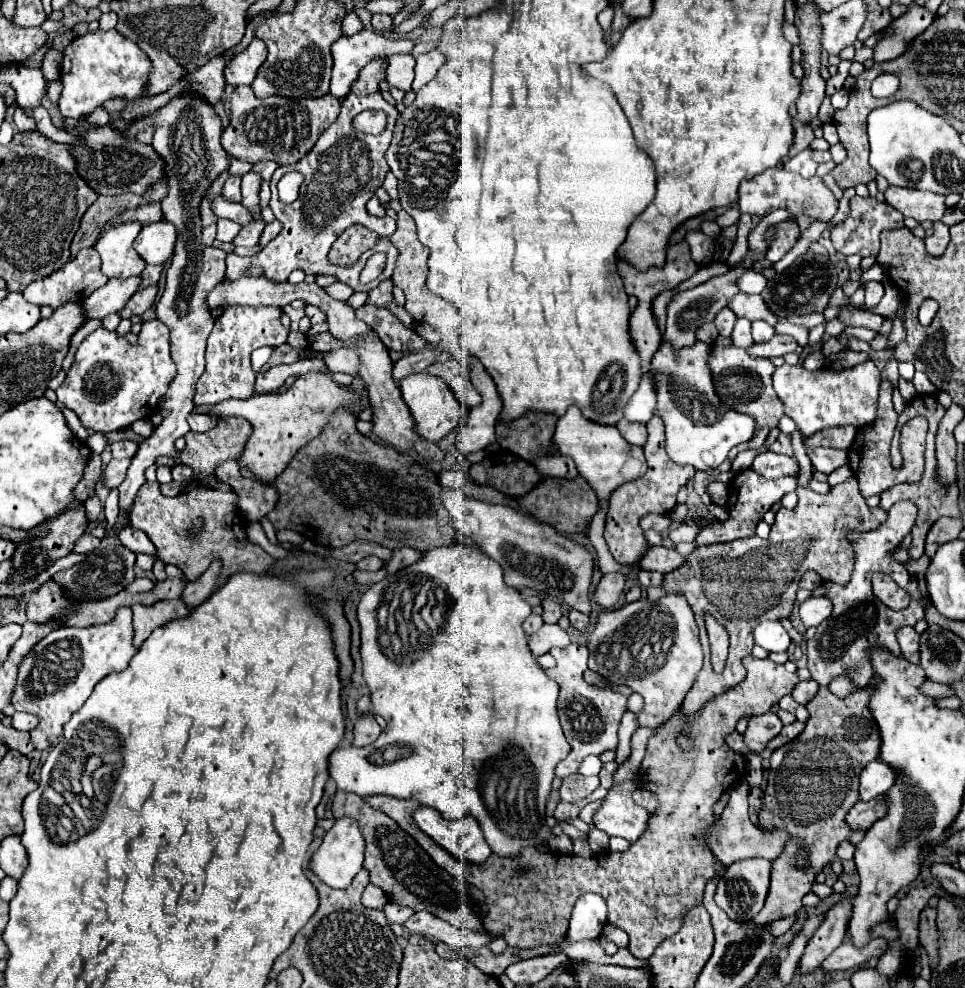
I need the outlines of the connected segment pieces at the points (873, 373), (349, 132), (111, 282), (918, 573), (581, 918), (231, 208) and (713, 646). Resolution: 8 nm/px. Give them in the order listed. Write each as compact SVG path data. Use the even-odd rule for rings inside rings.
M860 363L846 371L806 371L800 365L778 367L772 375L774 391L784 403L784 413L796 421L804 435L814 435L830 427L864 427L876 417L876 403L880 391L880 371L874 363Z
M348 93L342 99L342 111L338 115L338 119L320 135L320 139L316 141L316 145L294 165L282 165L274 171L272 179L270 179L270 187L272 187L272 199L270 199L270 207L276 215L278 221L282 221L282 231L276 239L272 239L258 255L254 257L238 257L236 253L228 253L226 257L226 275L234 277L234 275L244 275L244 267L248 265L258 265L264 269L264 277L272 279L272 281L286 281L288 275L294 269L302 269L308 275L336 275L338 281L350 285L354 291L370 291L376 287L376 283L366 283L362 285L358 281L358 275L362 271L362 267L366 265L366 259L375 253L382 252L386 255L386 265L384 265L384 279L392 277L394 271L394 261L398 257L398 249L392 245L390 235L396 231L396 220L390 216L372 217L366 213L366 201L374 195L374 191L382 185L384 175L388 171L388 165L384 161L384 153L390 147L392 141L392 129L394 129L394 121L398 117L398 111L394 105L386 103L382 99L382 93L372 93L368 97L358 97ZM366 109L382 109L388 117L388 125L386 131L382 135L368 135L362 131L356 131L352 125L352 119L366 111ZM288 171L300 171L306 179L302 183L300 189L300 197L286 205L278 199L276 193L276 183L280 181L280 177ZM354 223L360 223L364 227L368 227L370 231L378 233L378 243L371 249L360 255L360 259L352 265L352 267L340 267L340 265L332 265L328 261L328 251L332 247L332 243Z
M142 277L130 279L108 279L108 283L96 289L88 299L82 301L88 319L102 319L110 313L118 313L120 307L136 293Z
M922 555L920 559L910 559L908 563L906 563L906 567L908 567L908 573L912 573L916 579L922 579L924 575L926 575L926 569L928 569L928 563L930 563L930 559L926 557L926 555Z
M596 893L582 895L576 901L569 922L567 938L571 942L596 939L606 925L606 903Z
M218 195L212 203L210 203L212 211L218 215L218 217L224 217L224 219L232 219L240 225L246 225L250 219L250 213L248 209L244 209L240 203L234 203L234 201L228 201L224 195Z
M710 615L706 617L706 630L709 637L712 667L717 673L721 673L728 657L729 635L722 627L722 623Z

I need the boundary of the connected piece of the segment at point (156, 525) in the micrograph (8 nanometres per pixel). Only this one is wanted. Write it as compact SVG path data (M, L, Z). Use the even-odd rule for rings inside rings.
M158 481L144 483L134 499L134 507L130 511L130 521L134 527L146 531L150 541L156 547L156 555L164 565L176 565L182 569L188 581L196 581L212 561L220 561L222 569L218 579L226 581L230 575L240 571L250 571L258 575L266 575L272 571L274 559L256 543L246 537L246 525L234 505L234 493L222 493L208 487L196 487L192 495L176 495L164 497L158 489ZM202 517L202 531L190 541L186 531L194 519Z

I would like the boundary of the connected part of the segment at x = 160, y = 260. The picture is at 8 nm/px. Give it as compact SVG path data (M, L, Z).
M166 219L148 223L142 227L140 235L134 241L136 253L150 265L164 265L174 251L176 227Z

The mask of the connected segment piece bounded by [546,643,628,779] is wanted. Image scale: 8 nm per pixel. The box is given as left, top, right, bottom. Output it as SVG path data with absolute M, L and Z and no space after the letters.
M570 643L568 647L554 647L552 657L556 659L556 665L552 669L546 669L546 675L560 685L558 717L560 717L564 735L566 735L568 743L572 745L570 755L556 765L556 775L564 779L568 775L578 773L578 767L580 767L580 763L584 761L586 755L600 755L606 749L618 747L616 733L618 733L620 719L626 711L626 699L628 697L624 697L624 695L620 695L612 689L592 687L584 681L582 671L586 671L589 658L586 645Z

